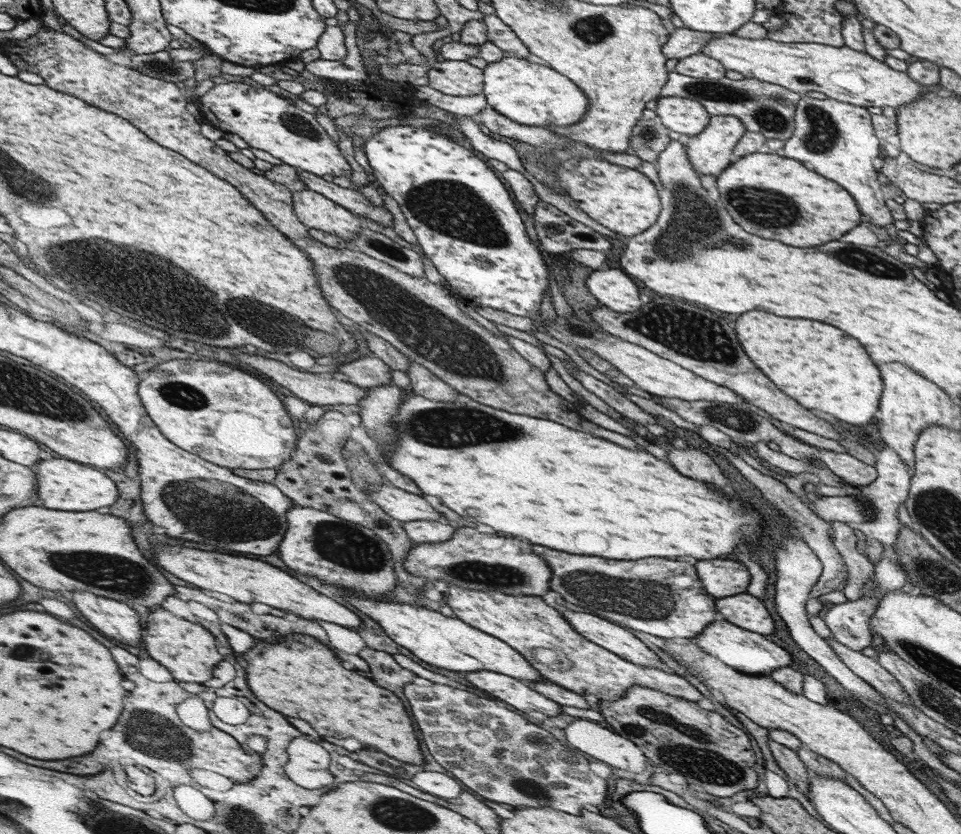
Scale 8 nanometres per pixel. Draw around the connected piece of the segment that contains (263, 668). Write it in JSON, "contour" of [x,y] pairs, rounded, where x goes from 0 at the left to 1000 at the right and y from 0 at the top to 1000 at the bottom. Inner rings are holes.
{"contour":[[[302,760],[291,763],[287,770],[268,770],[250,791],[258,796],[258,825],[283,851],[318,863],[333,882],[373,885],[381,892],[379,897],[387,894],[385,898],[418,914],[440,915],[435,885],[418,839],[368,803],[356,801],[348,782],[329,765]]]}

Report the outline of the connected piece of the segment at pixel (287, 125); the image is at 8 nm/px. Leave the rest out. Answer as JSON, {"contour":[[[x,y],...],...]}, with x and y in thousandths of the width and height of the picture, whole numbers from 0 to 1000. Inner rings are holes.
{"contour":[[[251,98],[224,101],[221,108],[206,118],[206,128],[217,149],[235,159],[250,163],[260,176],[276,180],[309,203],[329,211],[362,211],[366,209],[364,197],[343,168],[337,153],[327,144],[325,137],[314,134],[308,126],[300,125],[296,115],[287,115],[280,107],[256,103]]]}

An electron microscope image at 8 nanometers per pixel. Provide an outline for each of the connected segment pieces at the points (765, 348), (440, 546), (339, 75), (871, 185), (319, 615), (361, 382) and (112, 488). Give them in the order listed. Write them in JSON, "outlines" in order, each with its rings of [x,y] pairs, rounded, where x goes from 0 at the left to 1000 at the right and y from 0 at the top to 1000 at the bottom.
{"outlines":[[[[783,372],[768,379],[766,403],[778,429],[822,477],[882,508],[901,508],[916,484],[918,453],[897,412],[876,396],[839,381],[810,381]]],[[[473,633],[471,641],[462,650],[432,651],[420,668],[419,681],[438,695],[460,695],[467,703],[480,703],[487,707],[519,707],[524,712],[543,715],[566,715],[572,695],[572,681],[566,671],[549,657],[549,650],[539,645],[522,645],[514,640],[499,640],[493,633]]],[[[362,24],[355,29],[358,42],[358,55],[360,56],[360,70],[358,72],[337,72],[335,70],[320,74],[317,83],[334,95],[356,97],[377,102],[383,92],[379,80],[377,67],[370,55],[371,30]]],[[[836,114],[829,125],[826,144],[826,161],[817,169],[818,189],[839,194],[839,199],[847,206],[880,225],[894,247],[899,264],[916,273],[929,267],[912,204],[913,193],[919,187],[919,170],[912,163],[903,131],[867,118],[848,119]]],[[[164,652],[160,657],[158,669],[164,674],[164,679],[169,679],[173,686],[181,688],[183,693],[189,693],[189,695],[194,695],[206,705],[237,712],[250,722],[260,724],[260,722],[271,719],[271,722],[285,727],[285,729],[291,729],[291,731],[304,731],[310,739],[320,741],[320,743],[348,746],[348,748],[354,748],[360,753],[375,751],[375,741],[366,731],[354,727],[345,717],[320,705],[318,700],[314,700],[312,695],[293,686],[291,681],[281,679],[281,676],[271,674],[271,671],[239,667],[239,664],[227,664],[227,662],[212,662],[212,659],[204,659],[204,657],[191,657],[191,655],[185,664],[181,664],[181,662],[177,662],[177,655],[173,655],[173,652]]],[[[387,426],[358,435],[352,444],[362,453],[362,458],[381,468],[408,457],[406,440]]],[[[67,549],[44,550],[40,555],[44,559],[35,559],[35,564],[40,564],[40,588],[44,588],[46,609],[87,614],[117,607],[123,600],[123,586],[119,577],[104,564]]]]}

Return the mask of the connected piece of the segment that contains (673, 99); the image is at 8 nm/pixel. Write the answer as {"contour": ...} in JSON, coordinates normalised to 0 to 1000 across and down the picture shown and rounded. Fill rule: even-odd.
{"contour":[[[703,115],[685,118],[682,134],[693,155],[706,158],[712,165],[728,161],[739,141],[730,124]]]}

